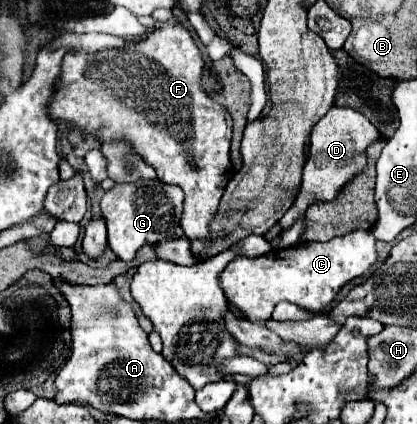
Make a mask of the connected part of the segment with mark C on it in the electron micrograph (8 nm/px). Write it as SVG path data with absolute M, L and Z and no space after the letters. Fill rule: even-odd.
M354 231L350 235L332 239L330 243L302 243L294 249L272 249L270 253L266 253L262 257L254 257L254 259L238 257L232 263L228 263L224 267L224 271L220 273L220 287L224 289L226 299L232 305L236 305L252 323L264 325L266 319L270 319L270 313L278 301L292 301L298 307L304 307L304 309L310 309L316 313L322 311L326 305L330 305L330 301L334 299L334 295L340 291L342 285L346 285L354 277L360 277L362 273L366 273L374 263L376 263L374 235L370 231ZM280 251L288 251L288 257L282 257Z

